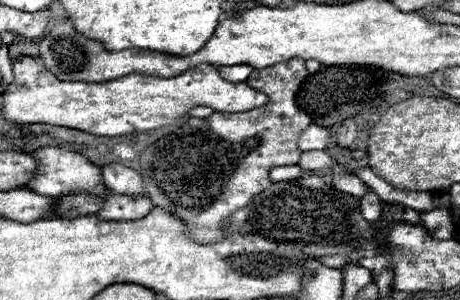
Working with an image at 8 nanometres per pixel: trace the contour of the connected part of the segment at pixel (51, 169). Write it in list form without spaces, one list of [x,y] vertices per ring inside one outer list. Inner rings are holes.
[[[42,146],[42,148],[32,150],[30,156],[36,160],[38,172],[24,186],[28,190],[34,190],[34,192],[44,194],[44,196],[52,196],[52,198],[56,198],[60,194],[68,194],[68,192],[86,192],[86,194],[100,194],[100,196],[110,194],[102,182],[100,168],[94,166],[90,160],[86,160],[78,152],[70,152],[70,150],[64,150],[58,146]]]

